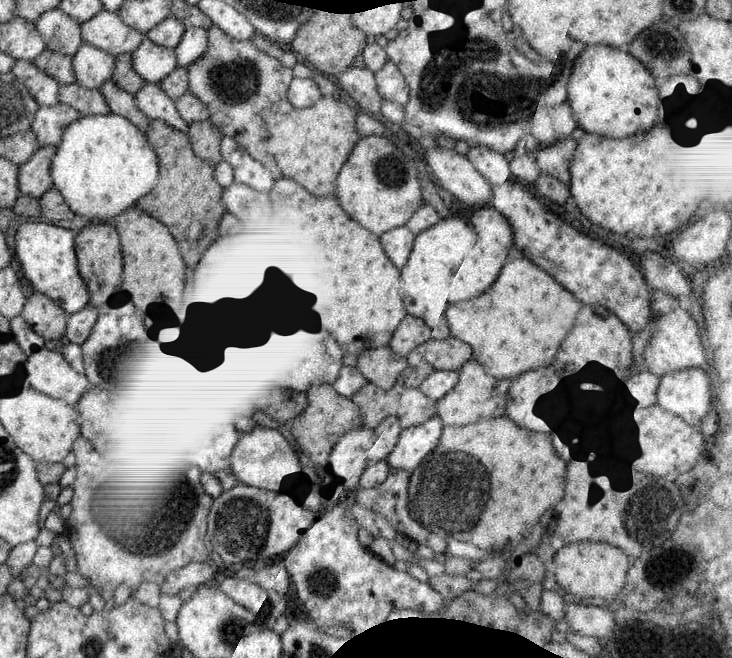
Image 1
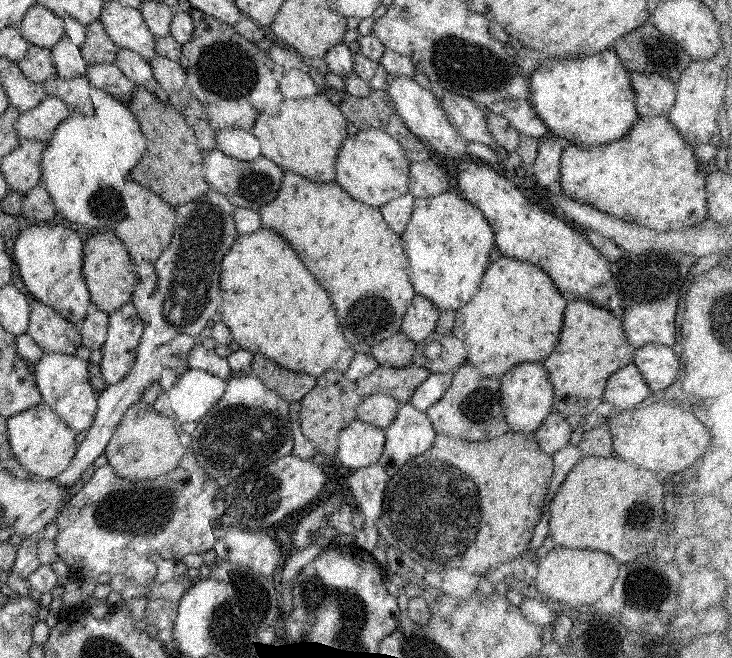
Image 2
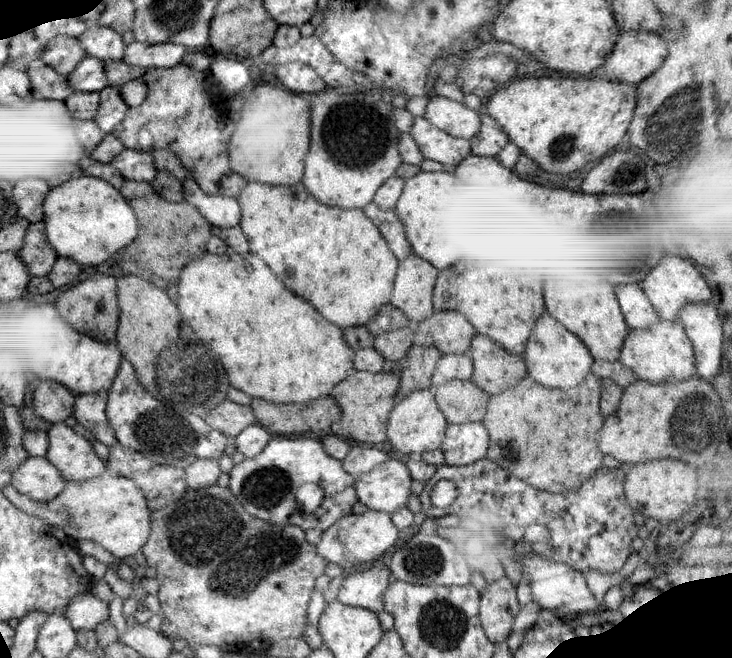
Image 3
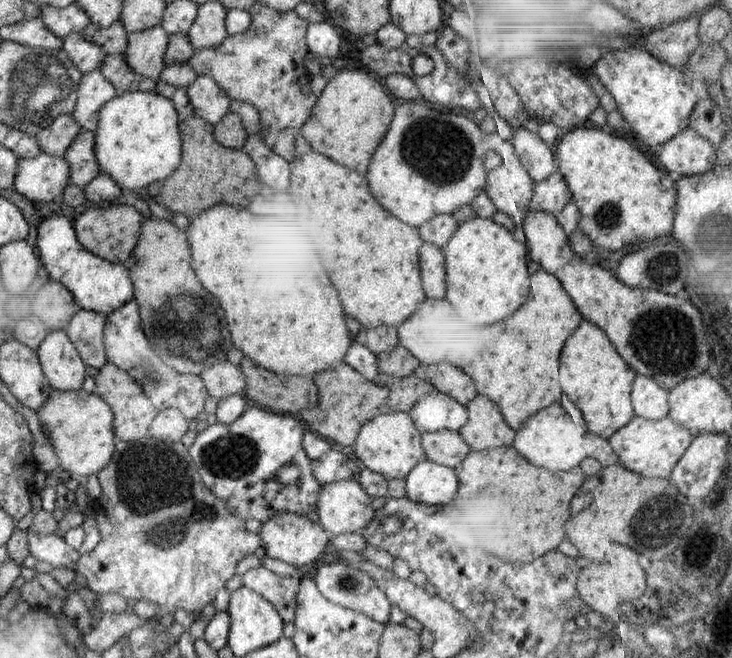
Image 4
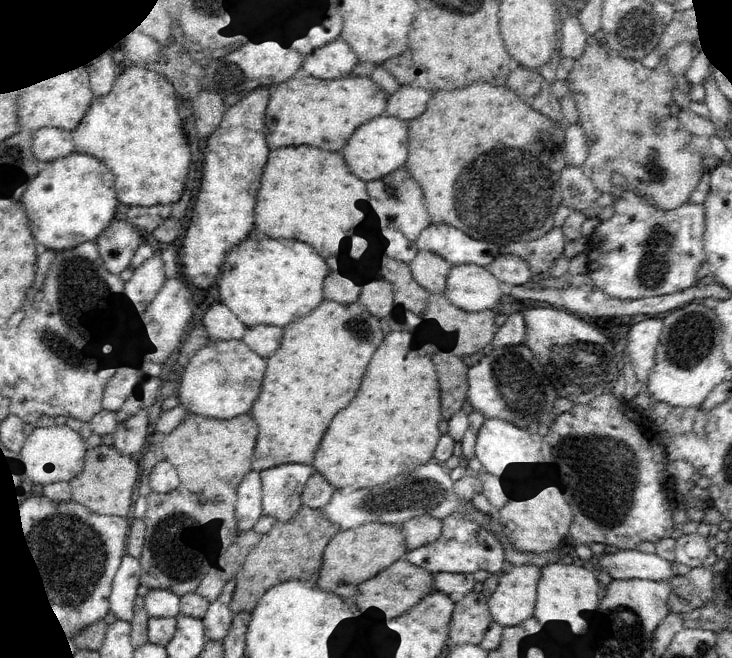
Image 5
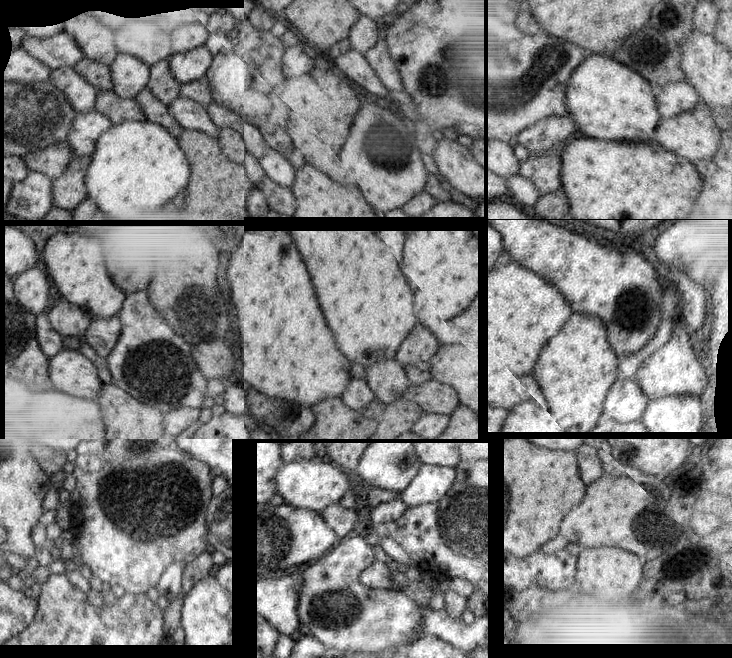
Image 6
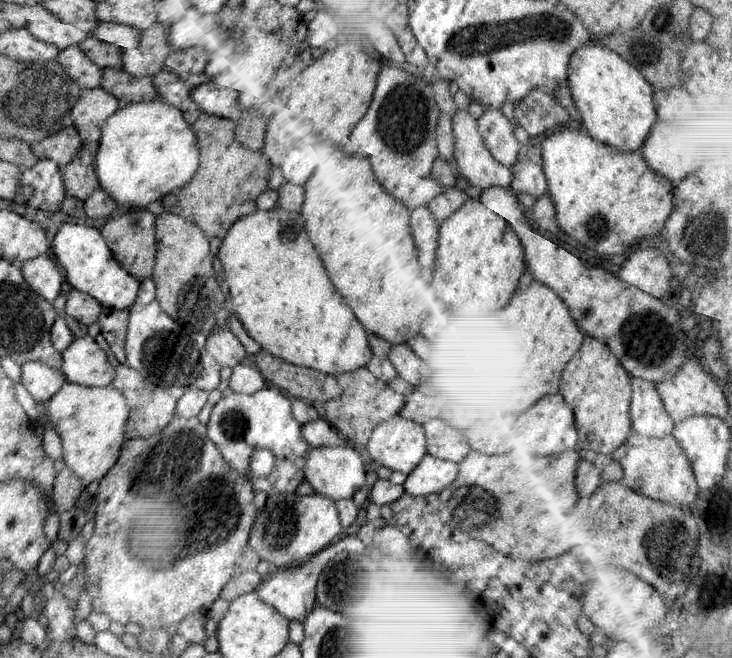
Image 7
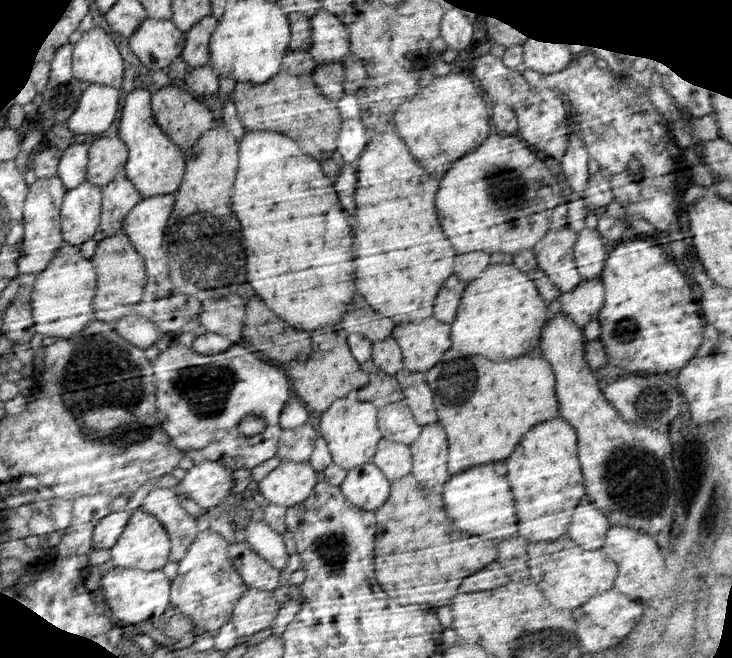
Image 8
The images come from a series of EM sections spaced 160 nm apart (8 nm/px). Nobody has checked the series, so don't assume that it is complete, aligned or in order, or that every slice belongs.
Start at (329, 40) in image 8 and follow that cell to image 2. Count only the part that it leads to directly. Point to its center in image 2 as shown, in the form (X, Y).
(138, 70)

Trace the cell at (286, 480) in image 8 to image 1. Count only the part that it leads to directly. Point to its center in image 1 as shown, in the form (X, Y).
(264, 459)

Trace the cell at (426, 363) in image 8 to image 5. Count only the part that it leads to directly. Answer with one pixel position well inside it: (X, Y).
(345, 287)

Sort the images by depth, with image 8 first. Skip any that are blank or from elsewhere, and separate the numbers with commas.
8, 4, 3, 7, 6, 1, 5, 2

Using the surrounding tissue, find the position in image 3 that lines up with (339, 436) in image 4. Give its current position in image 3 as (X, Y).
(372, 432)

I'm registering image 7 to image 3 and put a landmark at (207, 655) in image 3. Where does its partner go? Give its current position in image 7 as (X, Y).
(104, 621)

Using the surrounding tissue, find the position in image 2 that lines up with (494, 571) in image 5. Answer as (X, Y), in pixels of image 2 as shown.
(100, 374)

